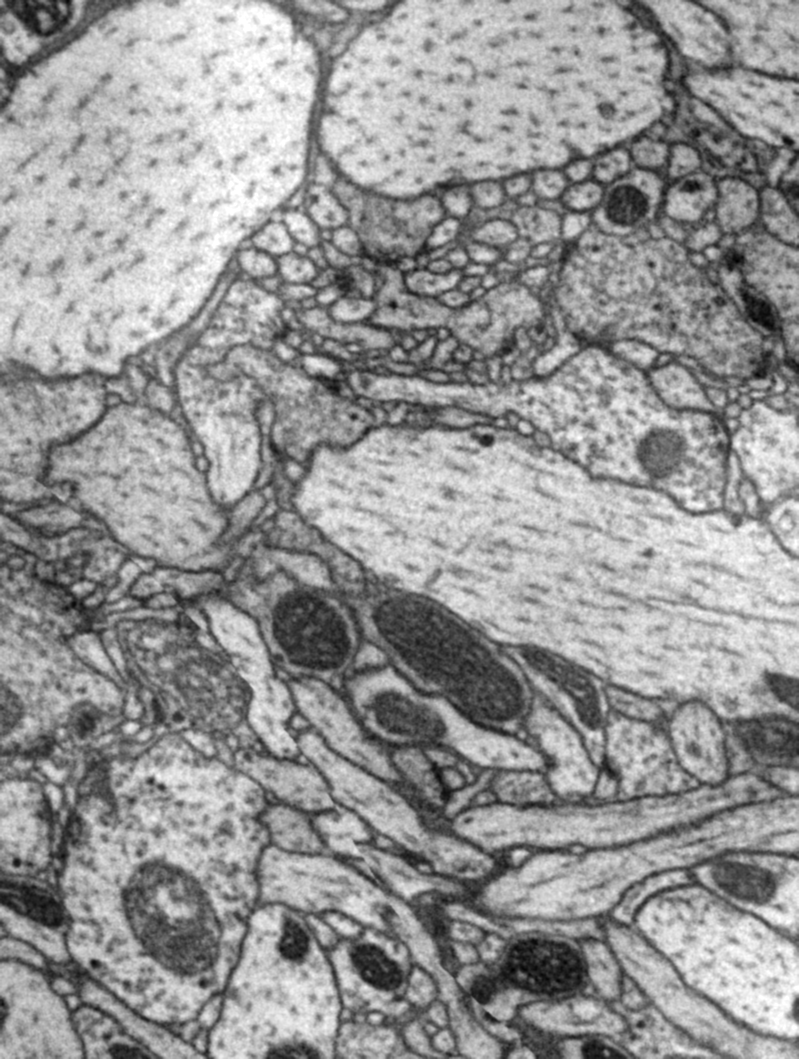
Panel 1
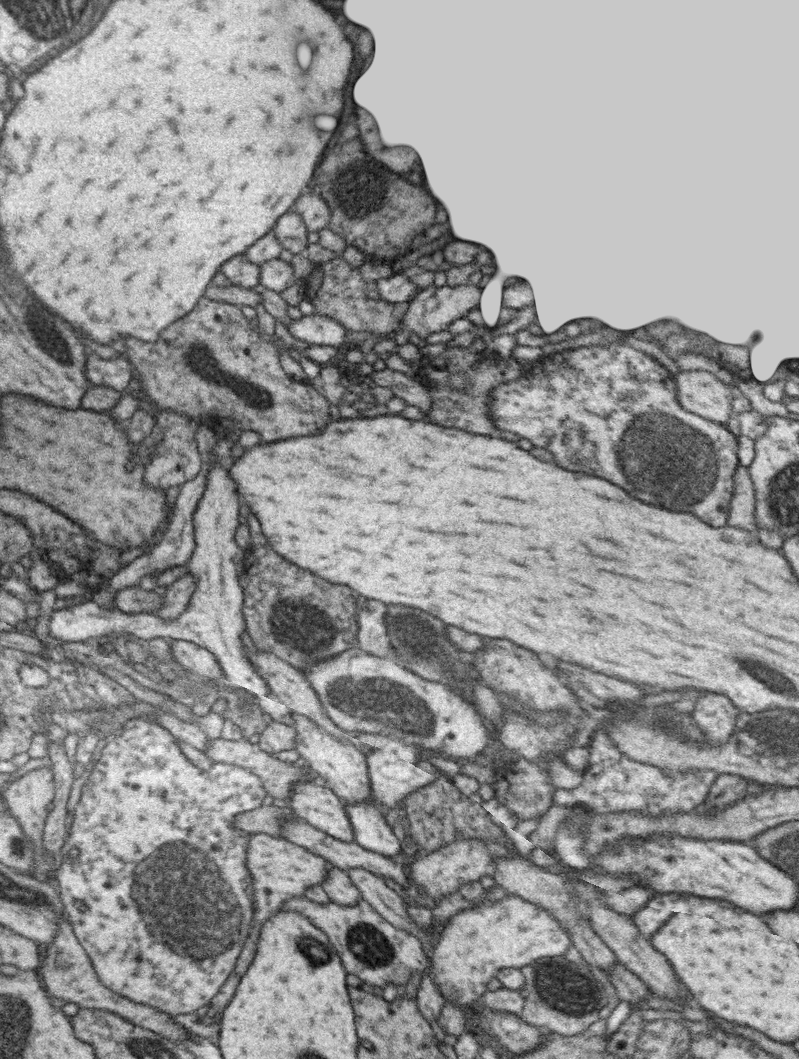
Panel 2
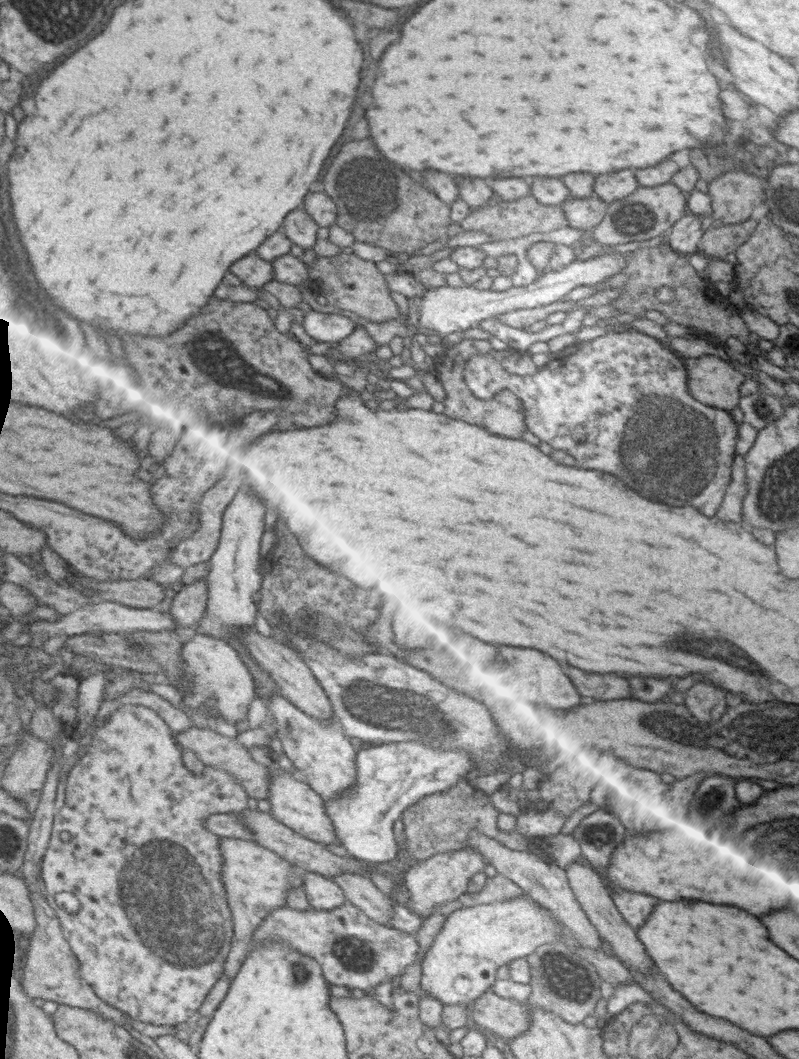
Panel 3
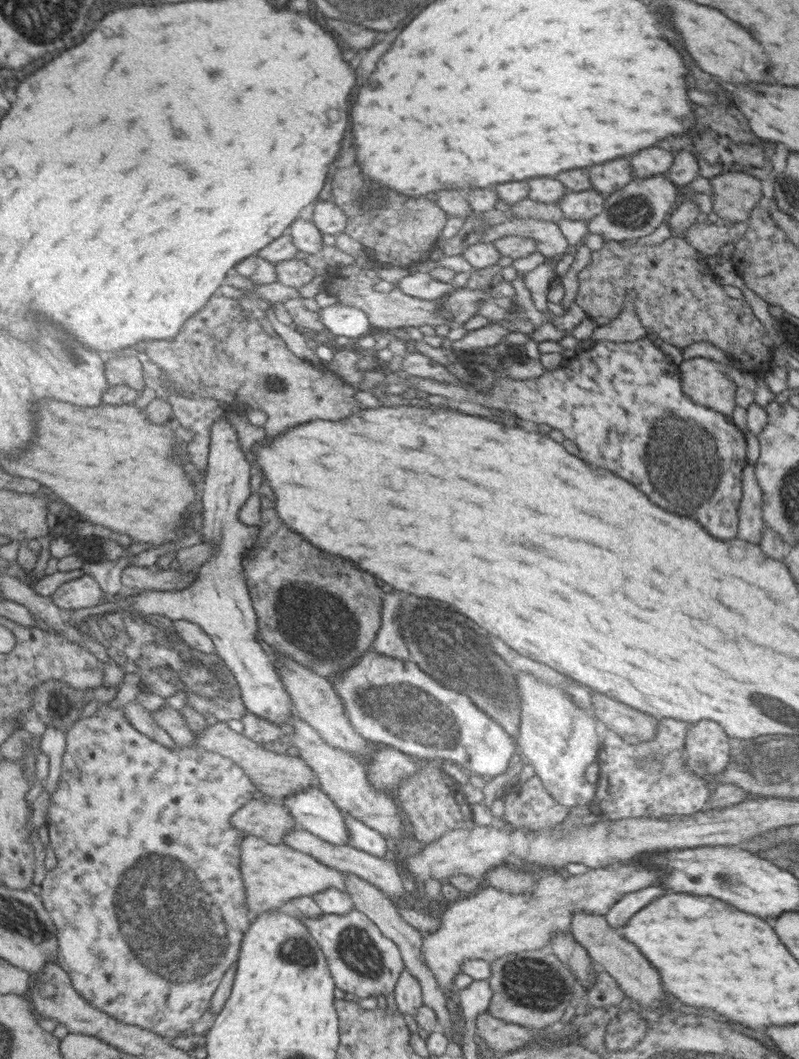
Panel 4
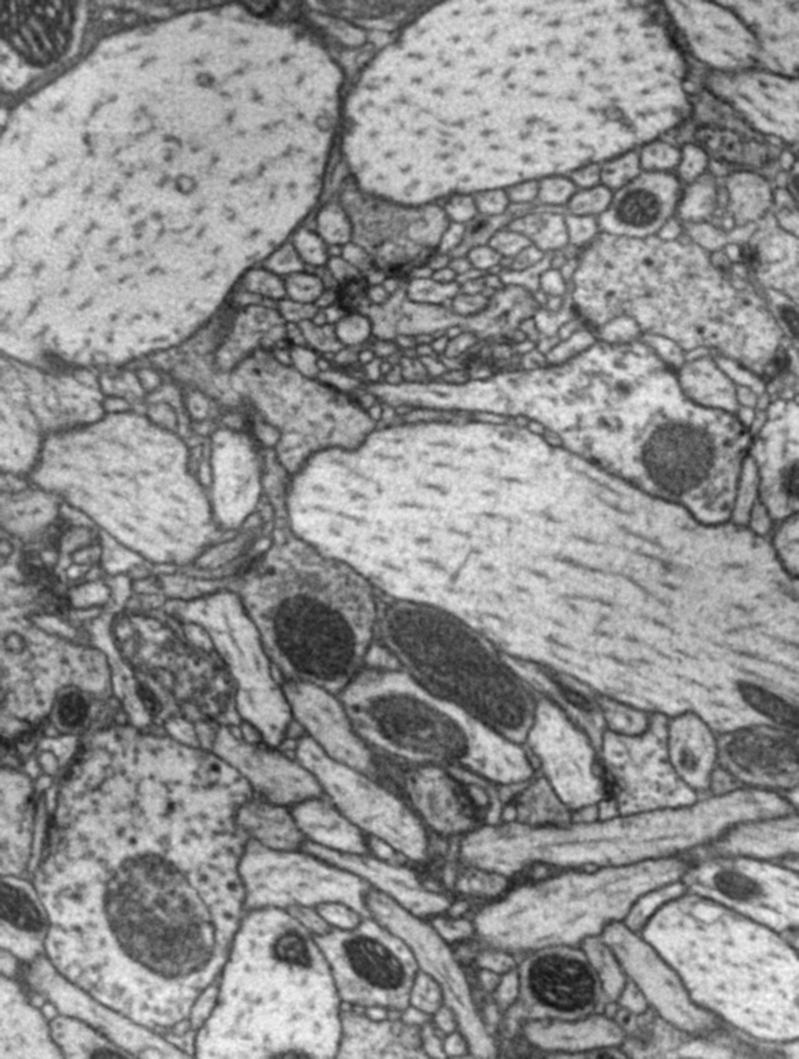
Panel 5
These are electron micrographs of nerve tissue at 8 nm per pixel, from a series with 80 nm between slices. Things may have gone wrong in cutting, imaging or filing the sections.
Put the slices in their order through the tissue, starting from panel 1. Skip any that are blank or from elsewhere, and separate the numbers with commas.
1, 5, 4, 2, 3

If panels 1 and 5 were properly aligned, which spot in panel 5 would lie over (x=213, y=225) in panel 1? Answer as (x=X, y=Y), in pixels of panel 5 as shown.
(x=219, y=247)

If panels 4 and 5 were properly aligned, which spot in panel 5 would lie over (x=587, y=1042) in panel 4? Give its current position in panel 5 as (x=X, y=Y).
(x=613, y=1042)

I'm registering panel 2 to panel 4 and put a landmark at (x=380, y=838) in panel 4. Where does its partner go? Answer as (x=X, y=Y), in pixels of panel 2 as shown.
(x=391, y=837)

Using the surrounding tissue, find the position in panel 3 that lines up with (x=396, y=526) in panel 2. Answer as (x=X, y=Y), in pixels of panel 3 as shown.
(x=419, y=525)

